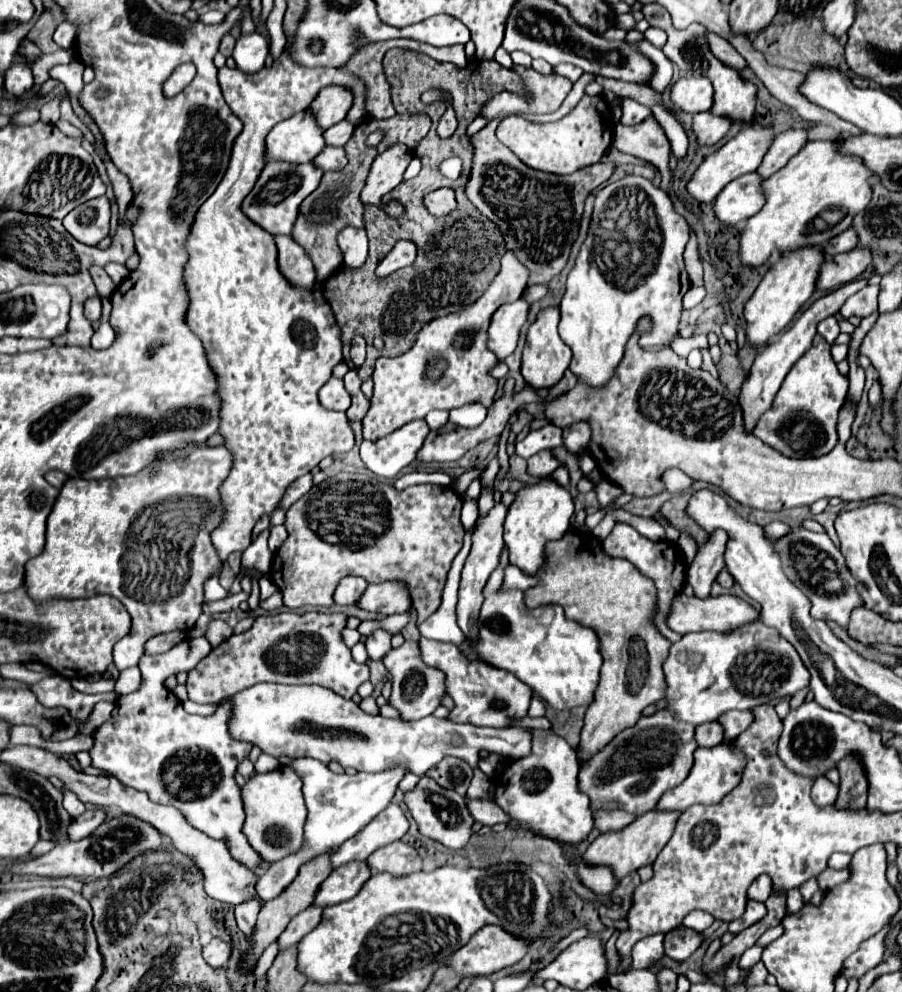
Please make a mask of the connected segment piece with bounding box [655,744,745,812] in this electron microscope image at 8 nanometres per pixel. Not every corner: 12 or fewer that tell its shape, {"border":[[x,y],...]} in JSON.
{"border":[[725,744],[697,748],[689,778],[655,810],[717,804],[741,778],[745,758]]}

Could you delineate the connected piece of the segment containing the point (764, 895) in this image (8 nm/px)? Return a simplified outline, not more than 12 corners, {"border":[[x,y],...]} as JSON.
{"border":[[769,876],[749,888],[749,900],[765,902],[773,890]]}

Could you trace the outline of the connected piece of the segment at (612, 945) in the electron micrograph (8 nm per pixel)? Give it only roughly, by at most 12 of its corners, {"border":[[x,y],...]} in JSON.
{"border":[[615,931],[605,945],[605,956],[609,968],[615,970],[619,964]]}

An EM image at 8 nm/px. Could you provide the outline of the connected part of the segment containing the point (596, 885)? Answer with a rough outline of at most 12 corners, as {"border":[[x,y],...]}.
{"border":[[579,864],[581,882],[595,894],[611,894],[617,880],[607,868]]}

